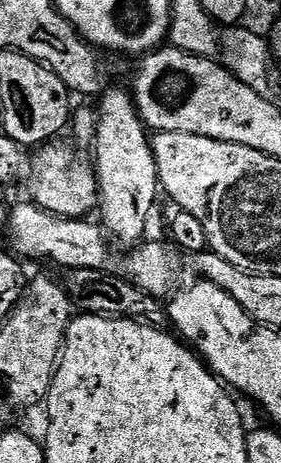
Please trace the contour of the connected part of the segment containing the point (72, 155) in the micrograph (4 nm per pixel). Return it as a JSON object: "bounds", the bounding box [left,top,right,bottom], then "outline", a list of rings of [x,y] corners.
{"bounds":[29,143,99,218],"outline":[[[59,143],[44,144],[34,154],[29,174],[30,200],[39,208],[59,217],[86,218],[91,212],[96,212],[99,204],[99,181],[95,177],[94,164],[88,158],[86,161],[77,150],[55,144]]]}

